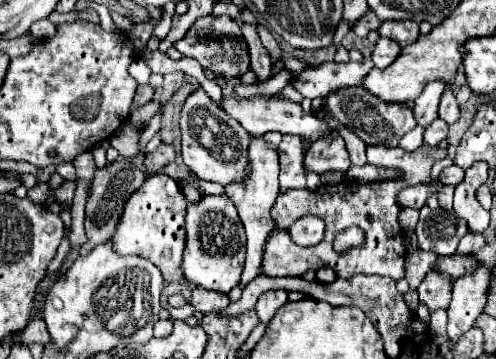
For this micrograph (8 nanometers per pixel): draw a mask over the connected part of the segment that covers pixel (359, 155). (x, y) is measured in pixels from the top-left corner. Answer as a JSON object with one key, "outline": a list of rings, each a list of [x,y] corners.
{"outline":[[[340,125],[338,131],[340,131],[340,137],[346,141],[346,149],[350,153],[350,161],[354,165],[366,165],[368,163],[366,161],[366,143],[360,137],[352,135],[352,131],[348,131],[348,127],[344,127],[344,125]]]}

